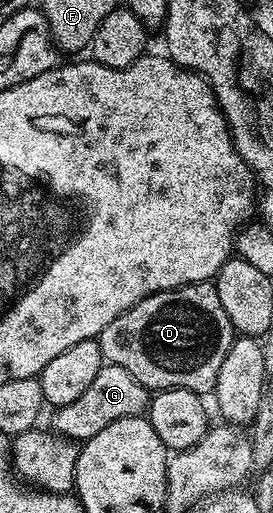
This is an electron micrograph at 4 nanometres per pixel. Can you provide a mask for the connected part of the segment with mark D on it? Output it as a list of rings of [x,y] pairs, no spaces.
[[[215,283],[184,284],[180,288],[171,288],[168,292],[156,292],[142,302],[138,302],[130,310],[123,312],[98,337],[100,349],[107,363],[122,366],[142,386],[149,390],[165,388],[181,388],[197,394],[211,393],[218,382],[218,370],[222,370],[222,362],[226,362],[226,354],[234,339],[234,329],[230,318],[226,318],[226,310],[222,310],[222,302],[218,302]]]

